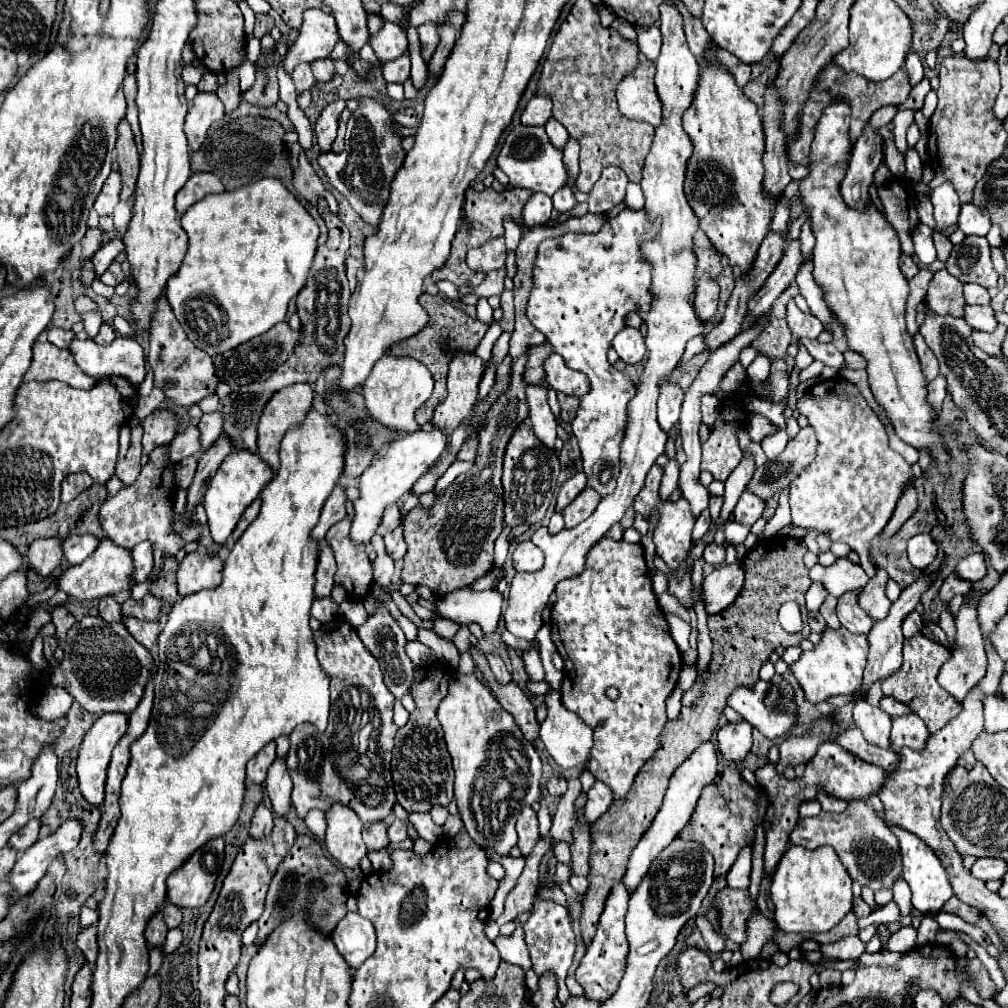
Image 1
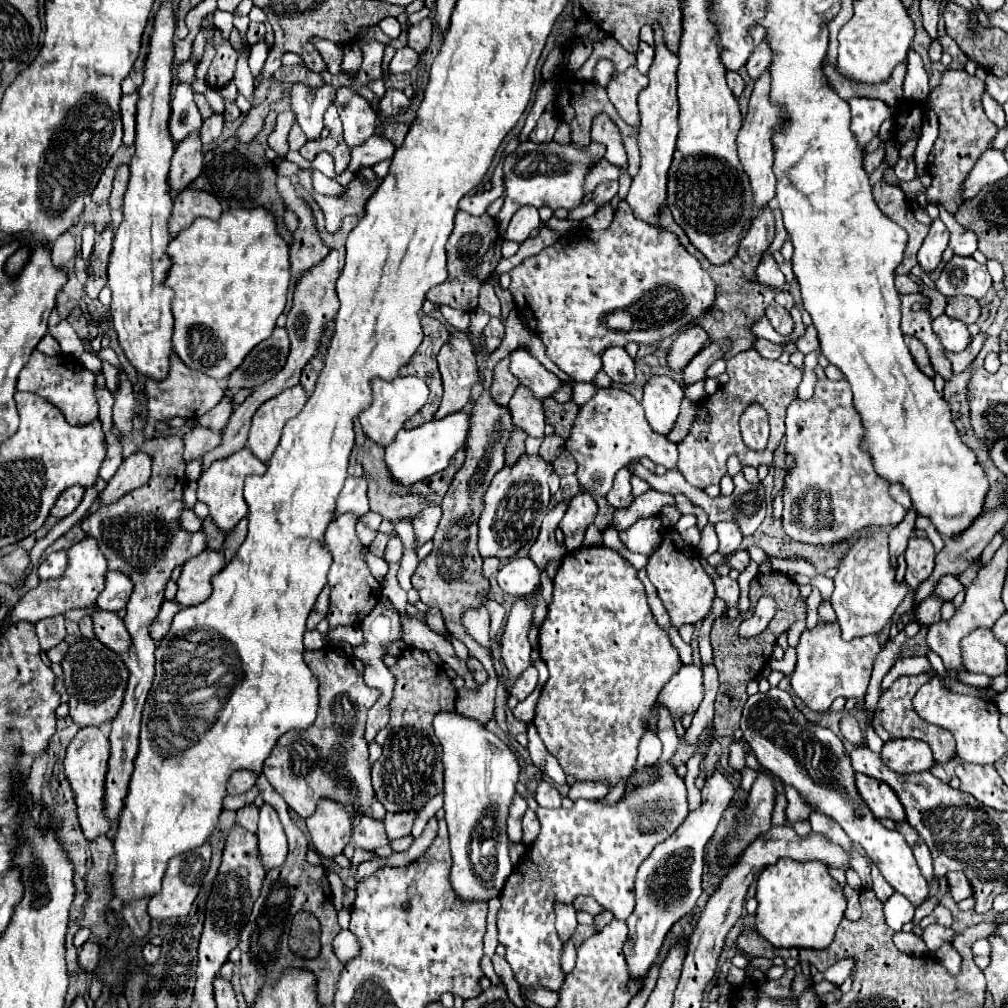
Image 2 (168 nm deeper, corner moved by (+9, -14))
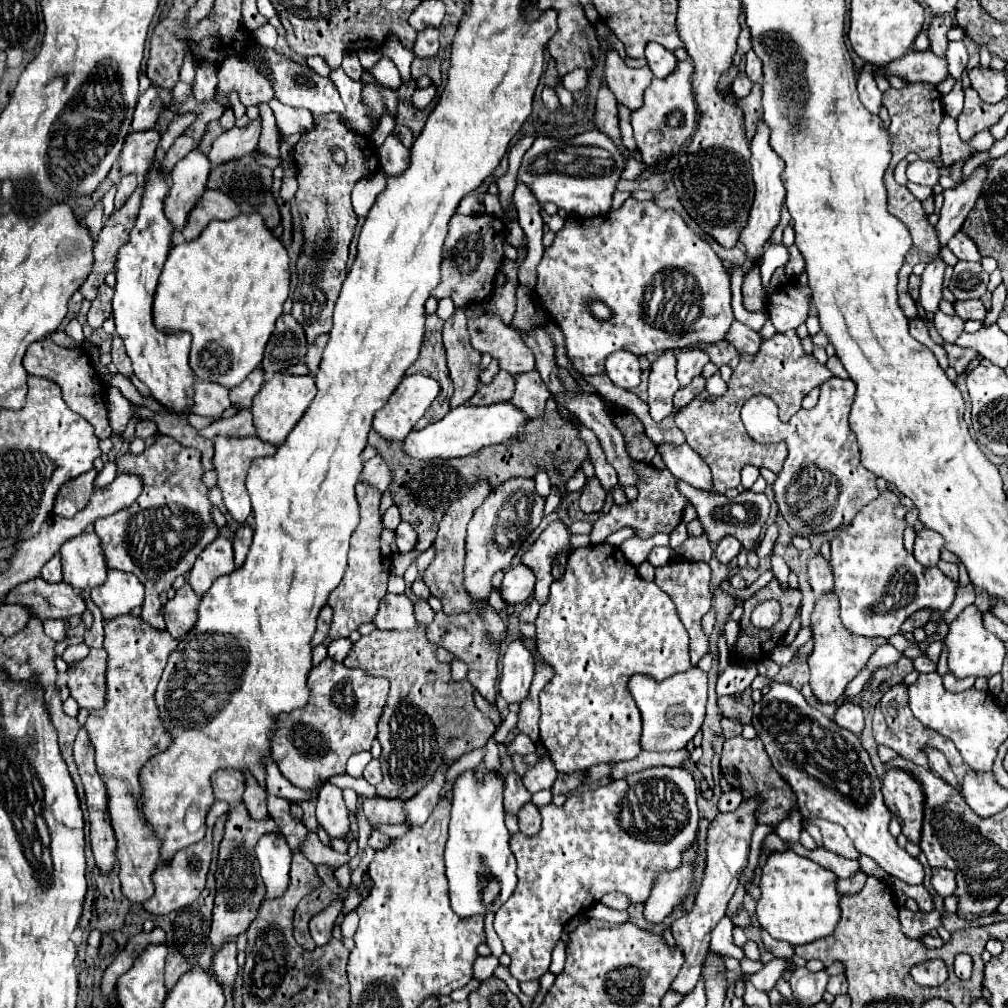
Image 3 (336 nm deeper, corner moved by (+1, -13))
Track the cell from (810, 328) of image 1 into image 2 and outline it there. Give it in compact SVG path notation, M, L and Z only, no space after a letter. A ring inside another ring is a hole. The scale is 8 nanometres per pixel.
M776 302L768 304L766 316L770 318L770 322L772 322L772 326L774 326L774 330L776 330L778 334L788 336L788 334L794 332L794 320L792 320L790 312L788 312L784 306L780 306L780 304L776 304Z

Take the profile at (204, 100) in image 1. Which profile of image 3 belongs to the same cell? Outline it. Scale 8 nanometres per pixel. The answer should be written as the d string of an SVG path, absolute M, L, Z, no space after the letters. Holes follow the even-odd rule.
M190 151L172 169L172 189L166 201L166 215L172 219L176 229L182 229L190 209L196 205L206 189L210 175L210 161L202 151Z

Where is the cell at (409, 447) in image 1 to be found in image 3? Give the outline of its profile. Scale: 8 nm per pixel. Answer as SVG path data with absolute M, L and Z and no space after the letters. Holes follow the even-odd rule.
M464 403L452 409L444 419L426 425L420 431L410 431L404 439L404 453L412 459L422 459L422 461L456 459L470 455L486 445L504 443L508 439L520 439L524 433L524 423L526 423L526 415L518 411L512 403L494 403L484 407L474 407Z

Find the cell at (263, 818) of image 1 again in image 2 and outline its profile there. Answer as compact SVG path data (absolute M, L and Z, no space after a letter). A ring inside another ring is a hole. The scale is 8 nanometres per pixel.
M248 804L248 806L242 806L240 810L236 810L236 822L240 826L244 826L246 830L250 832L256 832L258 828L258 806L256 804Z

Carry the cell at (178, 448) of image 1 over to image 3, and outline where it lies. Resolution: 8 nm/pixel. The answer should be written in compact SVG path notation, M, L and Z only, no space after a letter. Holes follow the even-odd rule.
M248 409L238 411L234 417L230 419L218 419L212 425L208 425L206 429L200 431L202 437L206 439L214 439L218 435L228 437L228 439L238 439L238 437L248 437L248 435L256 435L256 429L252 425L252 413Z

